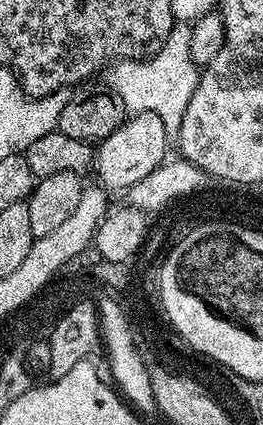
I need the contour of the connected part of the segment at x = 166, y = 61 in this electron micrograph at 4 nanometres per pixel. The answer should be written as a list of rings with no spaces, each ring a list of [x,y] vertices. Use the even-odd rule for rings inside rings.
[[[173,22],[172,31],[164,48],[147,59],[121,59],[107,68],[107,86],[111,87],[118,97],[122,97],[122,105],[126,105],[129,113],[158,113],[166,125],[169,136],[180,134],[182,115],[186,113],[186,105],[190,105],[190,97],[194,97],[194,89],[200,80],[201,68],[190,57],[190,33],[192,24]]]

